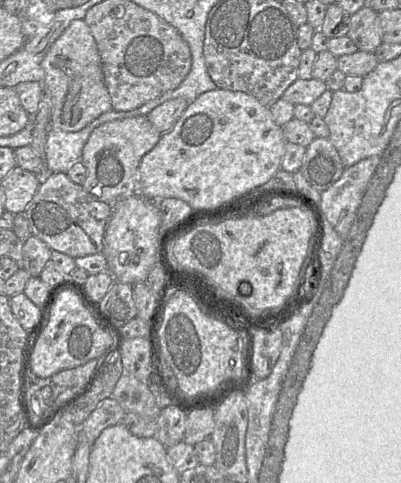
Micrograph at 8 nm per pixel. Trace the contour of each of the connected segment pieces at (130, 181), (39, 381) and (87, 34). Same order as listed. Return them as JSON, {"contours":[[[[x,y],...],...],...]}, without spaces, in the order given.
{"contours":[[[[145,115],[106,122],[95,128],[82,151],[81,162],[86,168],[83,189],[93,199],[106,203],[114,203],[128,194],[136,194],[139,163],[156,146],[161,136],[162,133]]],[[[90,360],[84,365],[62,370],[47,378],[36,376],[30,369],[26,381],[26,407],[30,422],[38,424],[46,415],[78,396],[92,378],[93,365]]],[[[84,19],[71,22],[50,48],[42,66],[45,72],[44,91],[50,95],[54,104],[51,122],[54,129],[78,132],[113,109],[98,46]]]]}

